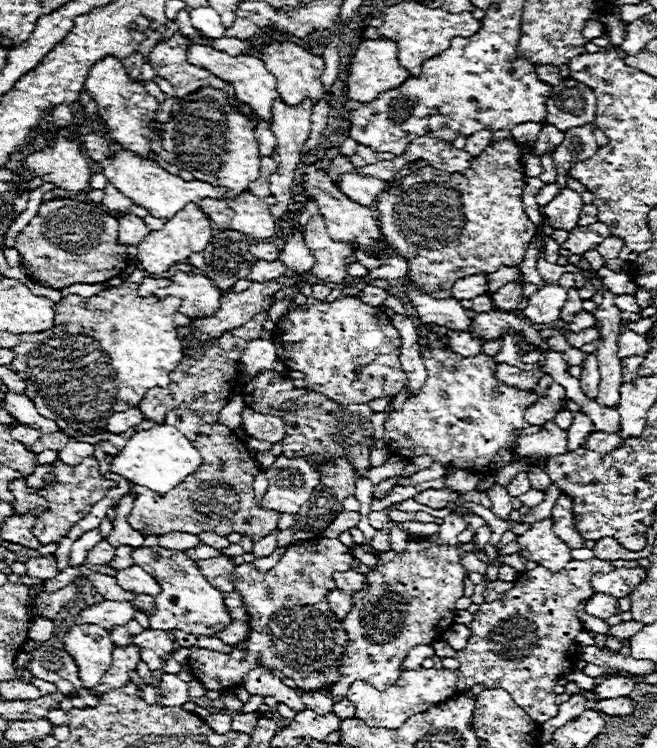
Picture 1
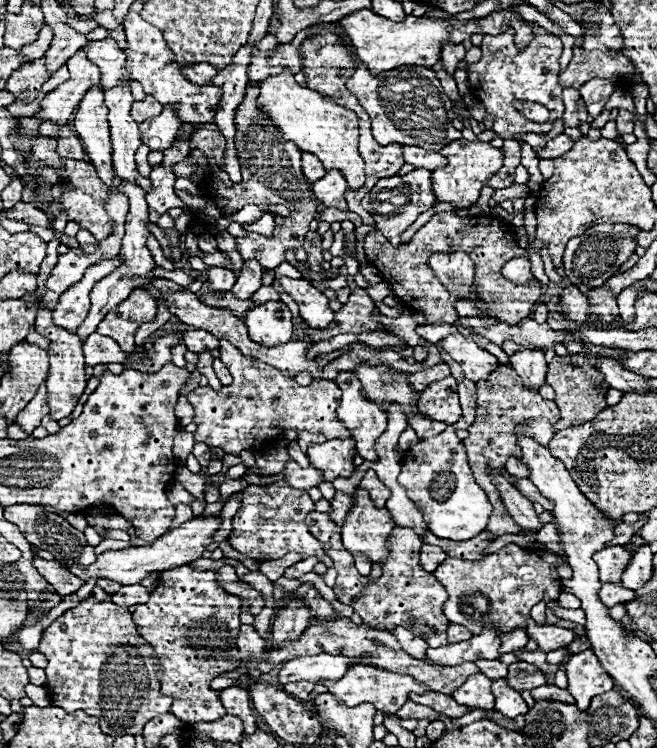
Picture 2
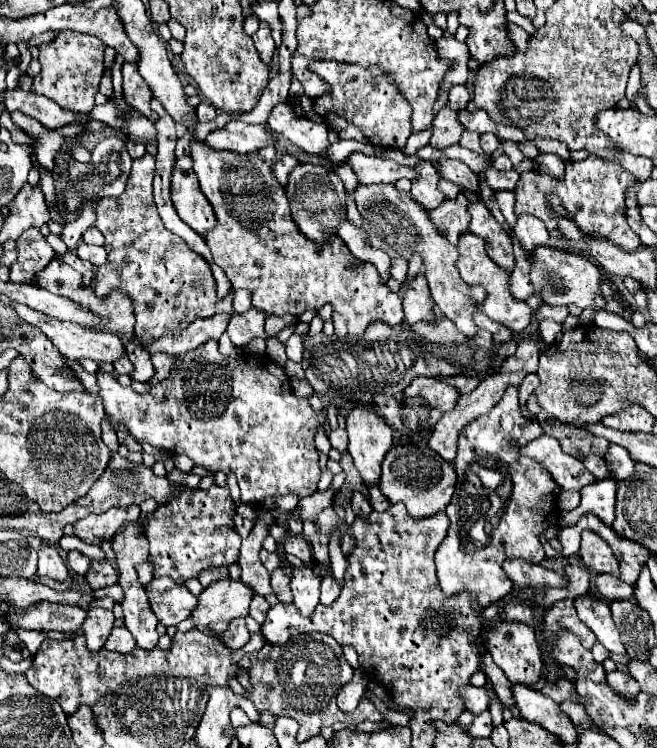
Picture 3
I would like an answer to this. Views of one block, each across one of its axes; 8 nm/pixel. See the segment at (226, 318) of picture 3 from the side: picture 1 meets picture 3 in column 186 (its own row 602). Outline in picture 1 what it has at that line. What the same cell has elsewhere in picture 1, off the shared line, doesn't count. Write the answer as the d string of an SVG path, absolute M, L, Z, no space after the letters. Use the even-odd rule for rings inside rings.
M336 588L336 590L330 590L330 592L326 594L326 600L328 600L330 610L336 614L338 620L342 620L342 618L352 610L352 598L350 598L348 594L340 592L338 588Z

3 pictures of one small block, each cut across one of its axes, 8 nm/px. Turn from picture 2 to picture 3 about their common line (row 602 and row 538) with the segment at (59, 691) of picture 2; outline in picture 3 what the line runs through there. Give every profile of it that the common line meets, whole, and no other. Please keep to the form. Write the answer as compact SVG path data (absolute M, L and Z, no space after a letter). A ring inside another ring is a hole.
M134 504L128 510L112 508L110 512L104 514L90 514L74 524L74 534L86 544L100 546L102 542L112 542L114 536L122 532L126 524L136 520L138 516L140 516L140 508Z

